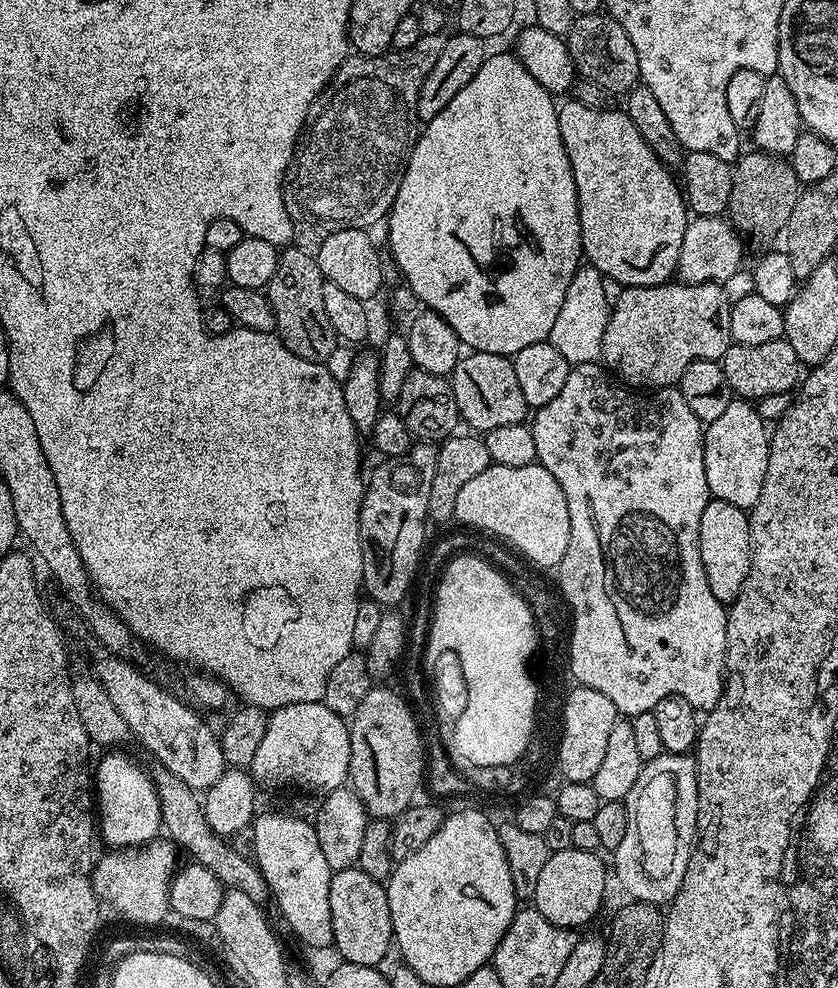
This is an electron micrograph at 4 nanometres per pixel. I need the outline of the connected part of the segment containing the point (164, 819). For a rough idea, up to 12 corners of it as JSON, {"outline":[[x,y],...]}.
{"outline":[[152,774],[161,827],[227,889],[261,906],[271,892],[255,861],[212,833],[197,791]]}

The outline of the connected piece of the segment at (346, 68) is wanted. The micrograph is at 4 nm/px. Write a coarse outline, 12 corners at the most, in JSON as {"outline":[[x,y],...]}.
{"outline":[[445,42],[349,55],[310,106],[284,205],[368,230]]}

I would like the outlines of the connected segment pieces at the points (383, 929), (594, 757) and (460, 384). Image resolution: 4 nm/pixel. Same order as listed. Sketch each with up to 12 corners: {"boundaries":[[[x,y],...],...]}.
{"boundaries":[[[363,867],[333,872],[339,959],[383,965],[394,948],[388,890]],[[598,690],[567,693],[557,750],[567,783],[591,784],[618,713]],[[469,351],[450,379],[460,419],[483,434],[530,409],[509,357]]]}

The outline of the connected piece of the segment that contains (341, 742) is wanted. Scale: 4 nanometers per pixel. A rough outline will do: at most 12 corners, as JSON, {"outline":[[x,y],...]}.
{"outline":[[324,703],[269,715],[251,766],[268,788],[345,787],[350,734]]}

